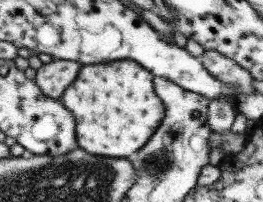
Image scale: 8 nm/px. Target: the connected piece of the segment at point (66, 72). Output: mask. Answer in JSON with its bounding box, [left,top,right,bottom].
[33,60,79,100]

